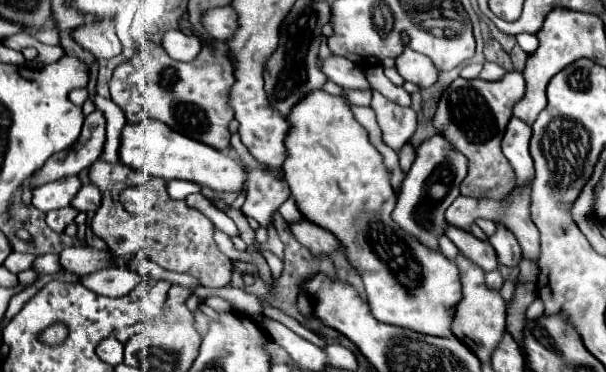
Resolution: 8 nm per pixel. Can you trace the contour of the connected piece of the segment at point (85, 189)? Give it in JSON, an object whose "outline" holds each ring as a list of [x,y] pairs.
{"outline":[[[83,185],[79,189],[79,193],[75,195],[75,199],[71,201],[71,207],[75,207],[77,211],[83,211],[83,213],[93,213],[99,209],[99,203],[101,203],[101,193],[95,185]]]}

